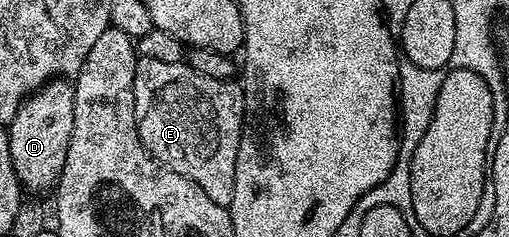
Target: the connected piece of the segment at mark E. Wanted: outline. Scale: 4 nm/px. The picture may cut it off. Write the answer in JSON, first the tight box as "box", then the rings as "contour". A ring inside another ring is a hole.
{"box":[135,57,245,207],"contour":[[[140,57],[135,66],[135,118],[141,144],[160,164],[172,172],[195,182],[219,206],[229,207],[235,194],[235,166],[241,145],[241,130],[245,127],[245,93],[233,80],[207,78],[188,64],[161,62],[156,58]]]}

